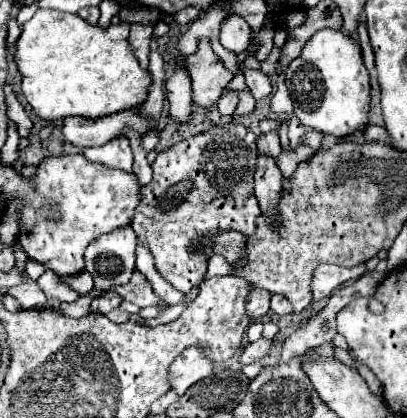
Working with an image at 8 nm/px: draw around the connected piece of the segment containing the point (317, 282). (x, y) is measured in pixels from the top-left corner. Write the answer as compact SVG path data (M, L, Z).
M322 265L314 271L314 279L312 279L312 293L314 293L314 301L322 301L324 297L332 295L342 283L350 281L350 279L358 279L366 273L364 265L346 269L346 267L338 267L338 265Z

